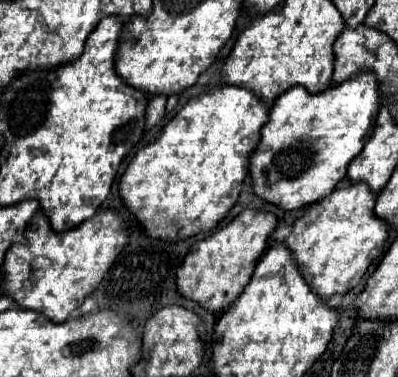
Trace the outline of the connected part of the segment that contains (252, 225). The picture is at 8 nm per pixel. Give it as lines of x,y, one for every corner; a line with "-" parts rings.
244,209
234,221
230,221
218,233
194,243
188,255
182,261
182,267
176,271
176,287
178,293
186,299
200,303
206,311
220,315
230,307
244,287
250,283
252,271
258,259
266,251
266,243
270,233
276,229
276,217
272,213

